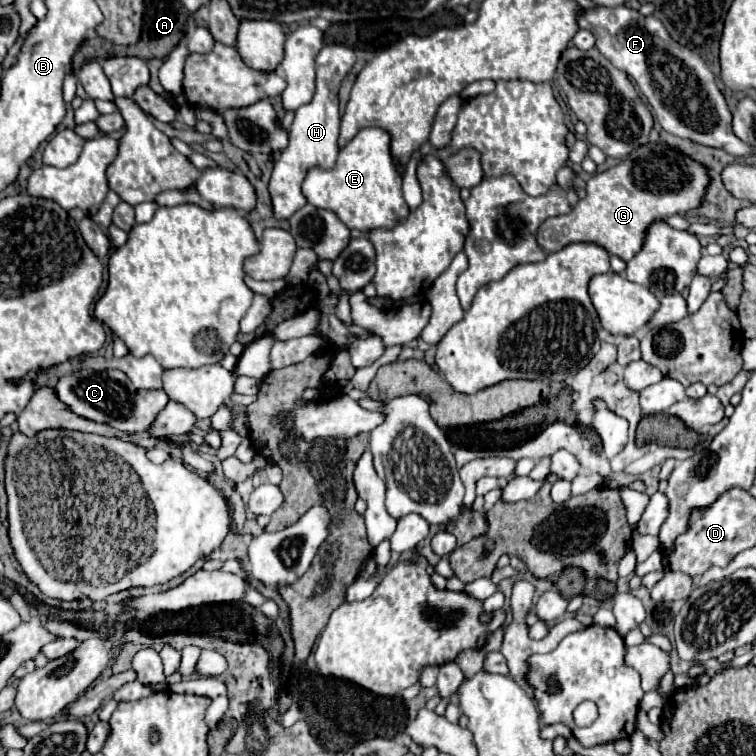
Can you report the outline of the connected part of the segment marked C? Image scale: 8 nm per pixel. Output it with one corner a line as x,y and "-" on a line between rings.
82,370
72,376
64,376
56,384
56,396
76,416
100,424
108,424
126,434
148,434
158,414
164,410
164,406
170,400
164,390
144,392
132,388
132,382
120,370
104,370
104,372

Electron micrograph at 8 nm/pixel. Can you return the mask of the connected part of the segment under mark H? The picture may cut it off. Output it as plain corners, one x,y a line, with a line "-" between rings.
342,44
324,46
316,58
316,92
314,98
296,110
296,118
290,126
290,144
274,162
274,172
270,178
270,196
276,218
290,218
298,208
306,204
306,198
300,192
302,180
312,166
332,168
336,162
340,148
338,148
338,134
340,134
340,100
338,88
344,76
354,66
356,56
354,50

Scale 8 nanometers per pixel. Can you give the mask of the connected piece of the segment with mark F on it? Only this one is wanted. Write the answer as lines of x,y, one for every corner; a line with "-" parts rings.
620,6
586,10
578,18
578,24
596,36
596,48
616,68
624,70
636,80
666,132
704,146
722,148
734,156
750,152
750,146
732,132
732,114
714,82
710,68
700,56
696,56
696,52
680,48
680,44
668,36
664,24
660,24
658,18
642,16
636,10

